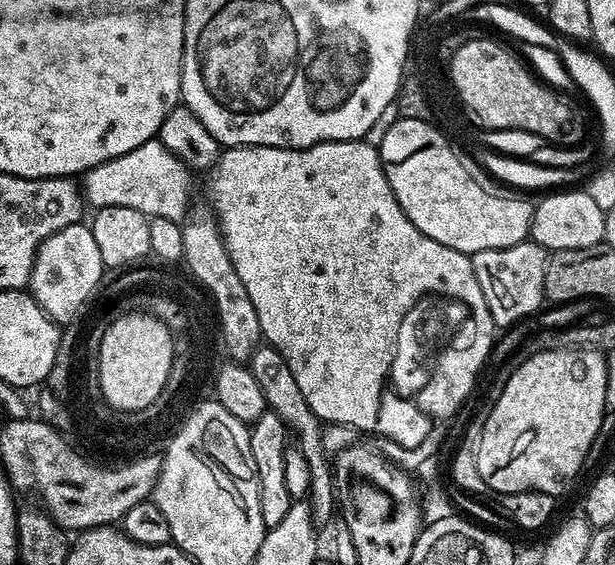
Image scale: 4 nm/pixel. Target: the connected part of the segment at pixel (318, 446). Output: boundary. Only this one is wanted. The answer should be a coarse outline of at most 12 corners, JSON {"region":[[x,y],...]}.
{"region":[[268,343],[248,359],[263,399],[310,465],[309,509],[335,517],[335,469],[323,422],[287,359]]}

